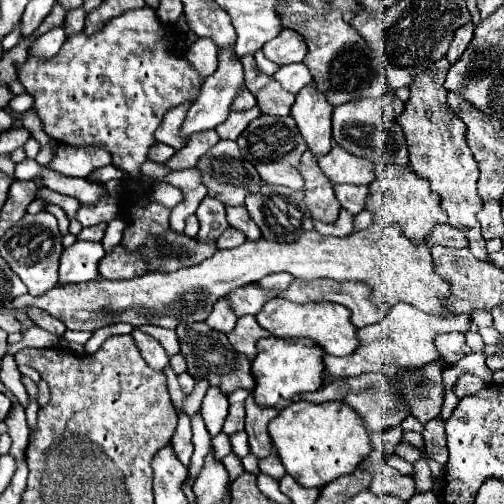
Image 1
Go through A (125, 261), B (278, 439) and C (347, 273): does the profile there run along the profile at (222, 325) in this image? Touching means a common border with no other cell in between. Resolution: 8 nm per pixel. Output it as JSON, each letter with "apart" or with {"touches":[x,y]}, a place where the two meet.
{"A":"apart","B":"apart","C":{"touches":[213,307]}}

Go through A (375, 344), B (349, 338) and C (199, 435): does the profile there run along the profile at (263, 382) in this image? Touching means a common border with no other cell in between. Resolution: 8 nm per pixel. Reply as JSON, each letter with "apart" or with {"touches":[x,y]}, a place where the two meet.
{"A":{"touches":[324,363]},"B":{"touches":[302,337]},"C":"apart"}

